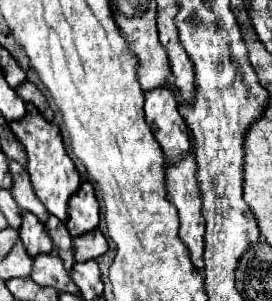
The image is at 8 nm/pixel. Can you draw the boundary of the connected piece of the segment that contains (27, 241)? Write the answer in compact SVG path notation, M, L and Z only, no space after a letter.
M23 213L23 225L19 229L19 237L31 257L53 251L53 243L45 231L45 225L29 213Z

